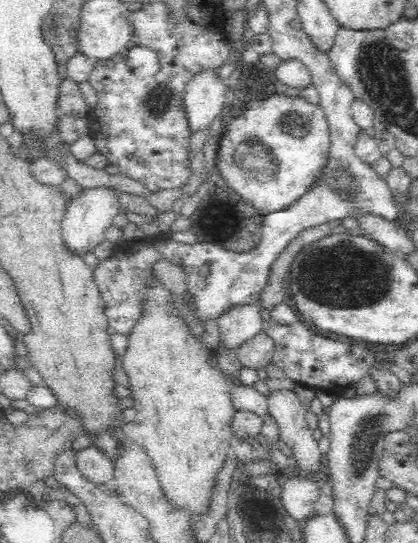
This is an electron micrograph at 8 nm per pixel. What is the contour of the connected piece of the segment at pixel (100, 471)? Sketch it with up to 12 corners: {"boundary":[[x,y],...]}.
{"boundary":[[90,446],[75,452],[74,468],[95,485],[113,484],[111,463]]}

